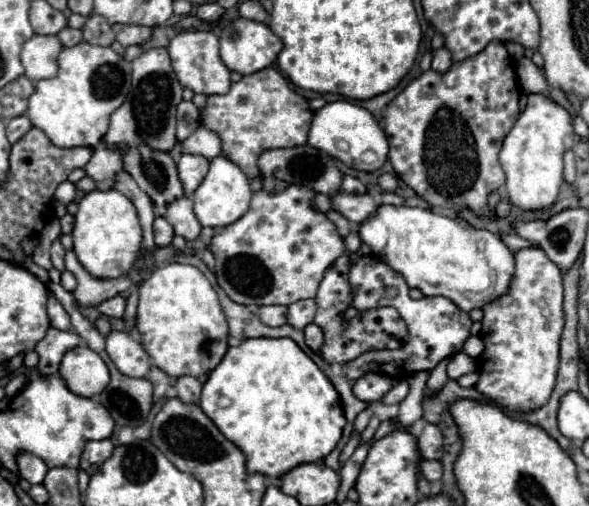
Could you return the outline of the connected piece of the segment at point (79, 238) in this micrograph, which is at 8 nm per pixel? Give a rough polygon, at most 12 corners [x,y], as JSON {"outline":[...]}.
{"outline":[[89,191],[75,213],[79,263],[99,279],[131,271],[143,231],[119,191]]}

